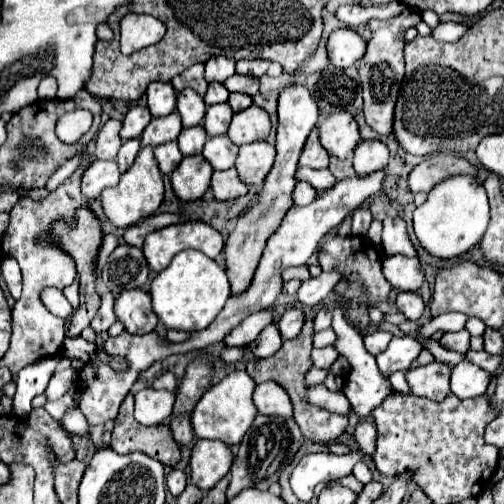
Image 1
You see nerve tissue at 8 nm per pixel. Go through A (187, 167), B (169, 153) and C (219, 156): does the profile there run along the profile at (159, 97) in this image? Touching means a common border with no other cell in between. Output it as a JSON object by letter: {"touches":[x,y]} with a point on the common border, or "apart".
{"A":"apart","B":"apart","C":"apart"}

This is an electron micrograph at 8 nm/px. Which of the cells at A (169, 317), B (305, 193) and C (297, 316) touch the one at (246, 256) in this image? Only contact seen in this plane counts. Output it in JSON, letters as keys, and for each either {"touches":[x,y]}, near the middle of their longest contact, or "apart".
{"A":{"touches":[228,281]},"B":{"touches":[292,192]},"C":"apart"}

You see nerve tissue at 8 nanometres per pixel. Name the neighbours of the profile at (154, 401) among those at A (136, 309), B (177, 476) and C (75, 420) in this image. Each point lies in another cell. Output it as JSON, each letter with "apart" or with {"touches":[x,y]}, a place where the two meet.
{"A":"apart","B":"apart","C":"apart"}

